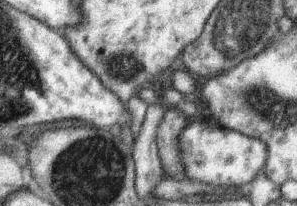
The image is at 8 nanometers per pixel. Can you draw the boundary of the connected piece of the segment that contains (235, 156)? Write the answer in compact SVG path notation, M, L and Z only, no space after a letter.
M191 119L181 130L181 162L188 179L202 181L219 188L249 187L260 170L268 164L268 146L261 139L221 126L217 121Z

